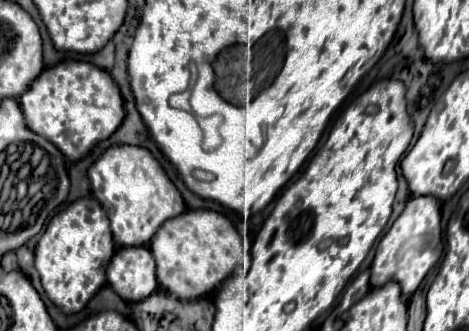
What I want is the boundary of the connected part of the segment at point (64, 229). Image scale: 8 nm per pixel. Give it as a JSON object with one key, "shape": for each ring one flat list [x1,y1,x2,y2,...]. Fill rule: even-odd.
{"shape":[[85,196,71,202,65,210,53,216,35,248,35,268,49,300,65,314,79,312,107,282,105,268,113,252,115,242,109,230,109,218,105,218,105,210,97,206,97,198]]}

